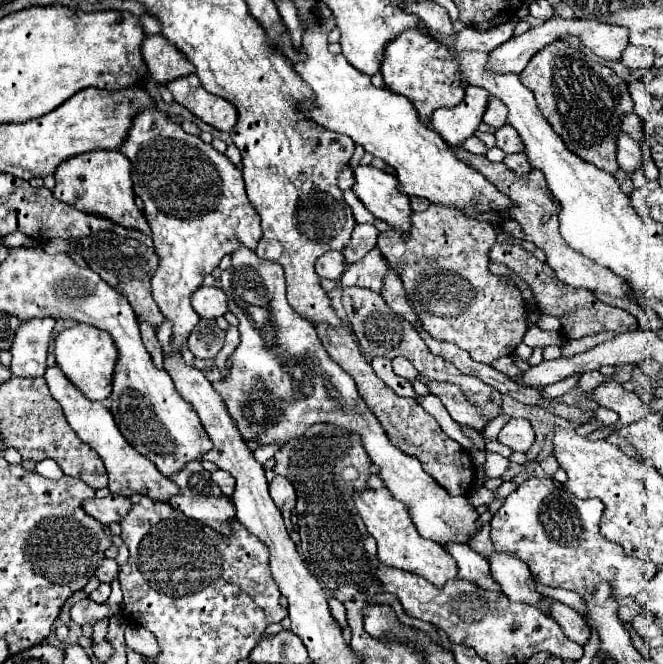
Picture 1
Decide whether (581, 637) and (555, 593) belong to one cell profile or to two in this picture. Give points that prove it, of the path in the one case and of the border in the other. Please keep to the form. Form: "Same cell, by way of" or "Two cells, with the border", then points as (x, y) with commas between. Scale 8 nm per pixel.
Two cells, with the border (548, 599), (556, 599), (568, 605), (571, 609), (578, 611), (583, 616)

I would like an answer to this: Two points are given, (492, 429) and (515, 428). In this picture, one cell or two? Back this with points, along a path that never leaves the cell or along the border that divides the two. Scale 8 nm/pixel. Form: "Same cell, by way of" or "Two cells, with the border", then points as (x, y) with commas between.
Two cells, with the border (497, 440), (500, 429), (512, 418)

